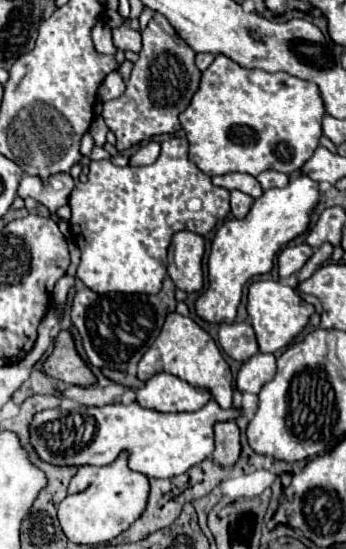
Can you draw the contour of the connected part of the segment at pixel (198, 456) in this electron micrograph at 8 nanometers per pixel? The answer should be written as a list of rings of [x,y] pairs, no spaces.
[[[210,399],[194,413],[160,413],[144,409],[138,403],[110,405],[110,407],[82,407],[82,409],[46,409],[34,415],[30,425],[30,443],[36,453],[58,465],[110,465],[118,451],[130,451],[130,469],[146,477],[174,477],[182,475],[196,463],[204,461],[214,451],[214,425],[220,421],[236,421],[242,409],[222,409]]]

